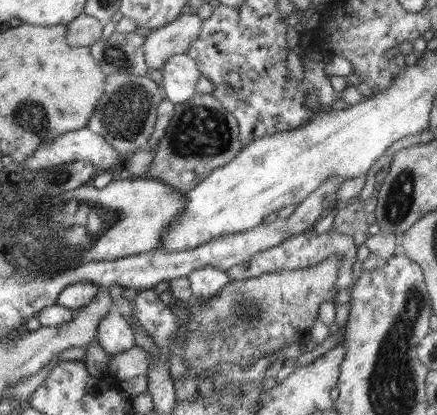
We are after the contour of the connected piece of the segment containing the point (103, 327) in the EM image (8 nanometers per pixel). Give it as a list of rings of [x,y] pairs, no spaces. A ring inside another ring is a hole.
[[[116,310],[108,311],[98,322],[97,339],[98,344],[110,355],[135,346],[133,328]]]

